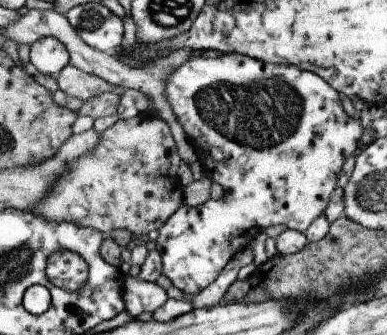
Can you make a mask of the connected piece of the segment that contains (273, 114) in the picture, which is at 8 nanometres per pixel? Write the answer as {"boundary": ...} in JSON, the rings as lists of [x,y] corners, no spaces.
{"boundary":[[[194,53],[188,63],[185,63],[182,68],[176,70],[170,76],[166,91],[168,101],[175,109],[177,118],[196,144],[199,161],[205,174],[212,177],[215,182],[218,182],[225,189],[225,196],[222,200],[211,200],[207,205],[198,207],[187,206],[184,203],[183,207],[159,230],[159,237],[156,239],[156,249],[160,250],[163,255],[164,275],[183,292],[198,295],[200,291],[204,291],[208,285],[212,285],[220,277],[224,267],[232,261],[232,257],[238,251],[250,246],[250,241],[257,232],[262,232],[269,225],[286,225],[288,229],[303,232],[314,223],[319,215],[323,215],[331,193],[336,189],[336,177],[342,163],[349,155],[355,155],[360,148],[359,137],[361,136],[362,127],[358,119],[352,119],[344,114],[338,99],[340,95],[321,77],[293,65],[269,64],[241,53],[222,54],[215,58],[201,57],[200,53]]]}

